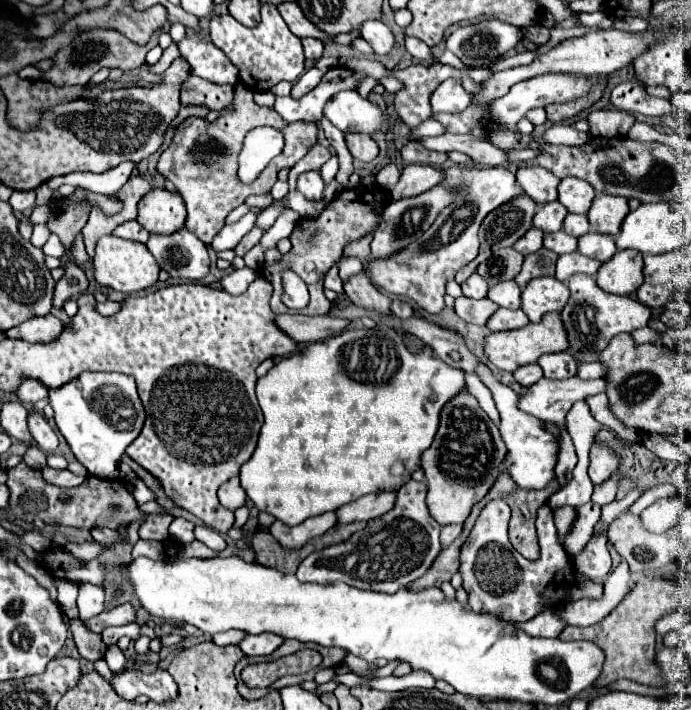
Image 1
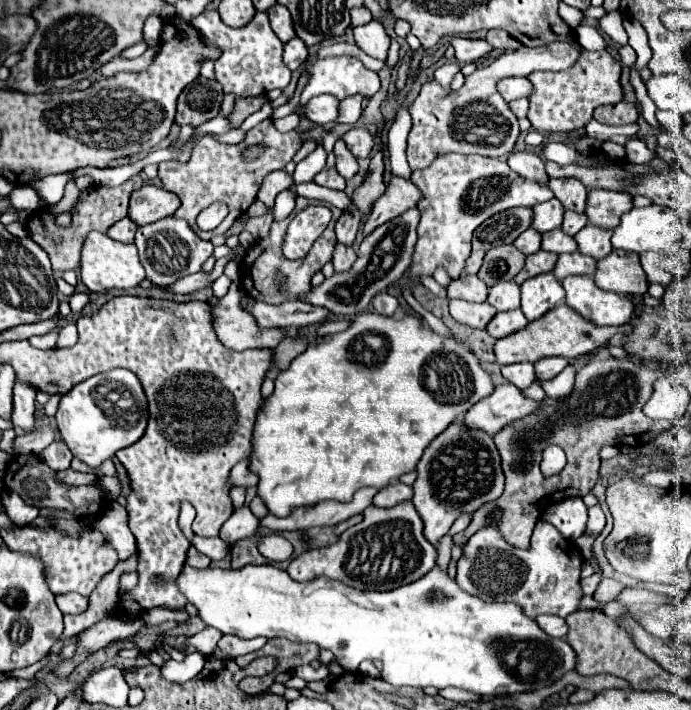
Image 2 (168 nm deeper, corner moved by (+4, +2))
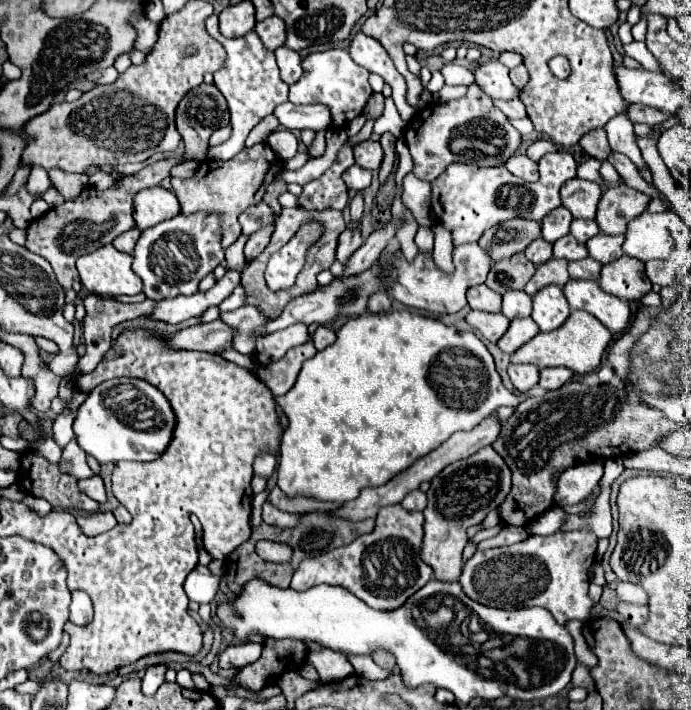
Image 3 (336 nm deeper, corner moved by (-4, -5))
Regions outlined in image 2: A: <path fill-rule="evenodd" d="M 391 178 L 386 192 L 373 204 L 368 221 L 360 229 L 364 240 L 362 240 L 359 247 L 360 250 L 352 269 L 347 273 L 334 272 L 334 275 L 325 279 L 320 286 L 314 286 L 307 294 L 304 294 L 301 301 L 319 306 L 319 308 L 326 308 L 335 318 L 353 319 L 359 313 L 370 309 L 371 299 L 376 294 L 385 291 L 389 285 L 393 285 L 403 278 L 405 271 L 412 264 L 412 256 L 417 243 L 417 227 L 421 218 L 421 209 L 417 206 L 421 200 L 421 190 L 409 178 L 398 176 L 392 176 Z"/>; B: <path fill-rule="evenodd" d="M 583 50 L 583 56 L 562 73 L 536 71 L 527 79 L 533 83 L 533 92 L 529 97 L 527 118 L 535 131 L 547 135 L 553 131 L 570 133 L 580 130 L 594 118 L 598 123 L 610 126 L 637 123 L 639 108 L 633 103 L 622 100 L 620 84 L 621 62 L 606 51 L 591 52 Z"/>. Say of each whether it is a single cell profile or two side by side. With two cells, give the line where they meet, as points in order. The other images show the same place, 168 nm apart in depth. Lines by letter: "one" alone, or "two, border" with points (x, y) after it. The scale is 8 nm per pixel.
A: two, border (416, 206), (407, 208), (398, 216), (394, 216), (379, 224), (367, 235), (363, 236)
B: two, border (621, 100), (599, 105), (592, 112), (593, 117)

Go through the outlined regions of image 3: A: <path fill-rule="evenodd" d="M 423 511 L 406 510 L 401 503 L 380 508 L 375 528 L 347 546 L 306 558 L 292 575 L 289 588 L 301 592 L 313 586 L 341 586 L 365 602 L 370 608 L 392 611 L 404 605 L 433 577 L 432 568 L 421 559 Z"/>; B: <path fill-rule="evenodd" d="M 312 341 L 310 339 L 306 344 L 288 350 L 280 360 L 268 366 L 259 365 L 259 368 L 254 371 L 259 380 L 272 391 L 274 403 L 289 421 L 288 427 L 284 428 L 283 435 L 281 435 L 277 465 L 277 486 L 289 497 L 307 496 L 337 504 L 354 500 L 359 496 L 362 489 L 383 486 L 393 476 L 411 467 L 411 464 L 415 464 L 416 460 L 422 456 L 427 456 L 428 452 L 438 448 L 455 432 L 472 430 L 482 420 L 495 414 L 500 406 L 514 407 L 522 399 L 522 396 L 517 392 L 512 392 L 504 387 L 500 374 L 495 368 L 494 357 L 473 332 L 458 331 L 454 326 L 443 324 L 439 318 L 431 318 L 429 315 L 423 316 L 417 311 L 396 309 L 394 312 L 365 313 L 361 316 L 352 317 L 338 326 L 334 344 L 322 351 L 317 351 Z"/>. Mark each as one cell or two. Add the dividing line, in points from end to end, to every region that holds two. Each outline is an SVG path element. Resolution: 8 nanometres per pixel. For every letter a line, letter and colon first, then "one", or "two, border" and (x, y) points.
A: one
B: two, border (316, 350), (303, 363), (295, 381), (287, 392), (273, 397)

